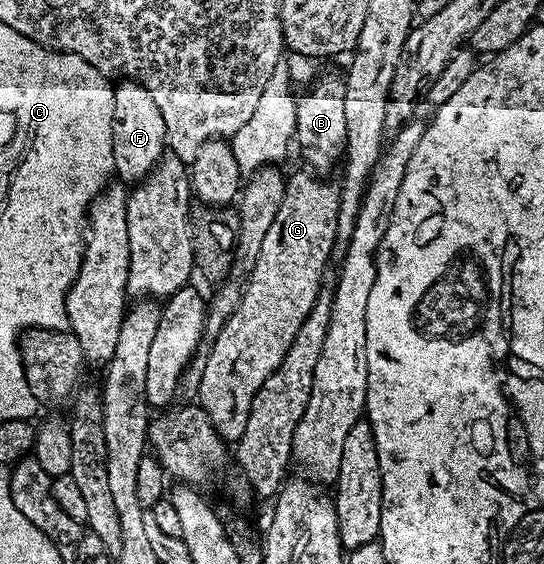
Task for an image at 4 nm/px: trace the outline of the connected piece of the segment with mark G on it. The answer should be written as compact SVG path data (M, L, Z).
M300 170L290 179L288 176L279 213L275 213L275 221L271 221L271 229L263 237L263 249L259 249L253 272L247 276L235 313L211 341L213 348L205 355L203 377L195 392L211 425L229 445L243 437L251 405L263 381L279 369L295 341L295 333L299 333L299 325L323 294L321 282L337 243L340 186L328 183L320 174Z

